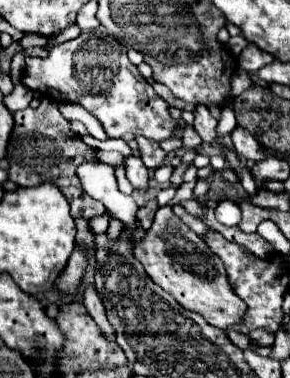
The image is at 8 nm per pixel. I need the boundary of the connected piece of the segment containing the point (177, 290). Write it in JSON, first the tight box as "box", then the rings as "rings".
{"box":[134,203,248,329],"rings":[[[172,203],[156,211],[154,223],[146,231],[146,239],[134,247],[134,255],[144,265],[150,279],[168,291],[184,309],[204,315],[204,319],[218,329],[242,323],[248,307],[234,293],[222,259],[172,213]]]}

